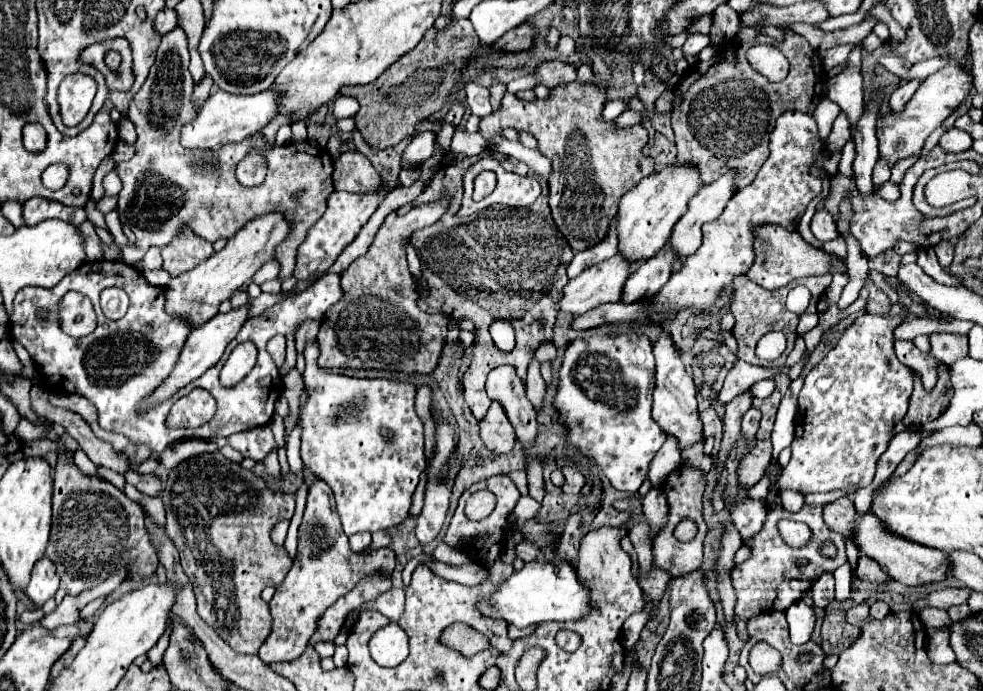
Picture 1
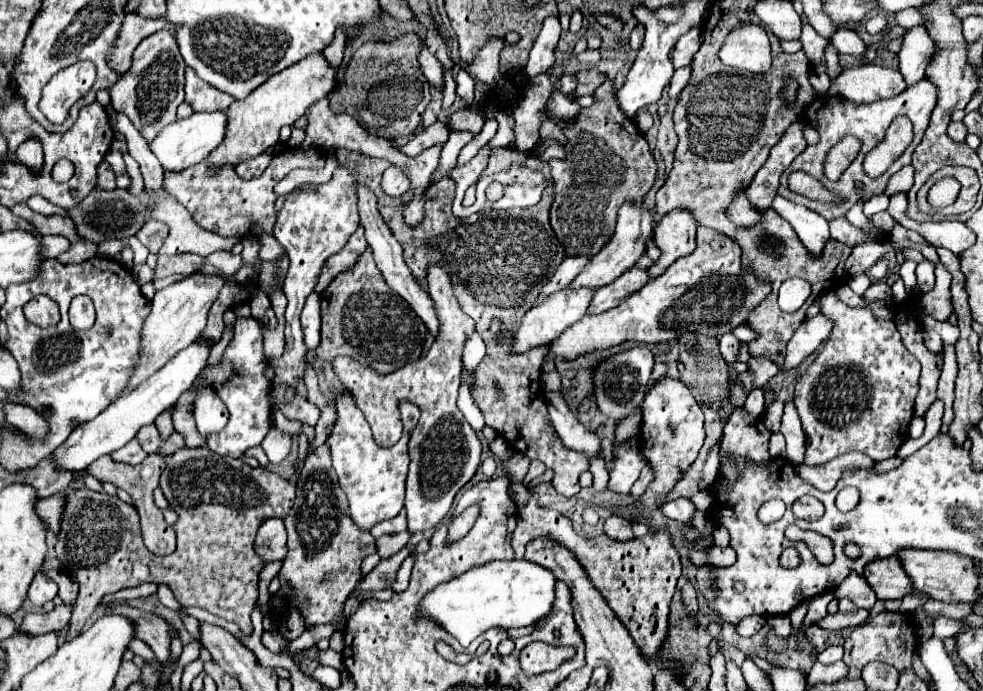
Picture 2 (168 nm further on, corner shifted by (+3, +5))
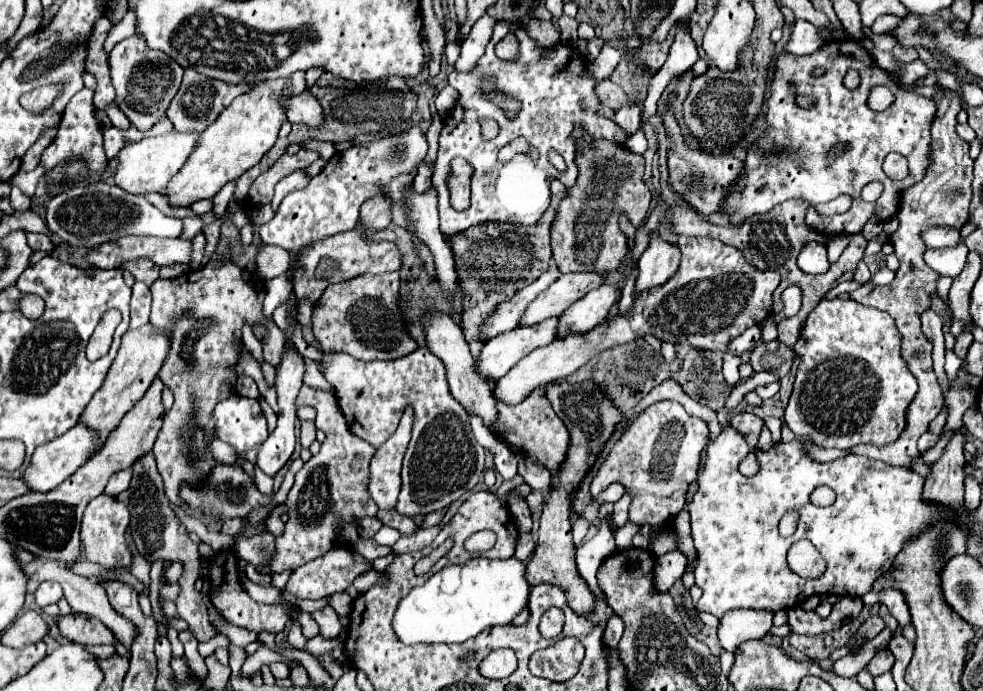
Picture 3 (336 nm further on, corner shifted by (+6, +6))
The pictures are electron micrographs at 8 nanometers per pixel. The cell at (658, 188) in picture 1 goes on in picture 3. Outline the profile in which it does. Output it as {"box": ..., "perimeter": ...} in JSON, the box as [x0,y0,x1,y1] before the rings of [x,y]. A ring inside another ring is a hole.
{"box":[517,272,605,326],"perimeter":[[[575,272],[575,274],[561,274],[547,290],[543,290],[525,310],[517,326],[533,326],[541,324],[547,318],[561,316],[571,304],[583,298],[589,290],[597,288],[605,278],[601,274],[589,272]]]}

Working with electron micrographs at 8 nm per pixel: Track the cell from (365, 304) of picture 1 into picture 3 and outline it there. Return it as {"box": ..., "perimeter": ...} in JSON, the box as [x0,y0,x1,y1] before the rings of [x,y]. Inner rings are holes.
{"box":[313,272,417,360],"perimeter":[[[399,272],[389,274],[361,274],[351,280],[329,286],[319,302],[313,306],[313,334],[321,344],[323,352],[345,352],[359,360],[393,360],[403,358],[417,350],[415,340],[407,334],[401,322],[399,310]]]}

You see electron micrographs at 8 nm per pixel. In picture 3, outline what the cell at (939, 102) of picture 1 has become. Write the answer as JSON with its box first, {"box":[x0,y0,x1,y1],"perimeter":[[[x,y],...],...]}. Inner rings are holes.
{"box":[721,40,937,236],"perimeter":[[[831,40],[807,56],[793,56],[785,52],[779,54],[773,64],[771,96],[765,106],[765,132],[745,150],[747,158],[743,162],[743,172],[733,182],[733,188],[729,188],[729,196],[725,196],[727,200],[721,208],[721,214],[729,218],[729,226],[733,228],[739,228],[753,214],[769,212],[777,204],[791,198],[803,198],[815,206],[817,202],[829,202],[841,194],[847,194],[853,198],[853,204],[845,214],[819,216],[815,208],[809,208],[805,224],[813,232],[825,236],[859,234],[873,216],[877,216],[883,224],[895,218],[903,192],[921,182],[931,164],[931,124],[937,114],[935,102],[931,98],[901,90],[895,80],[877,66],[875,58],[863,48],[861,42]],[[815,66],[825,66],[827,74],[813,78],[811,70]],[[849,68],[855,68],[861,74],[861,86],[857,90],[847,90],[843,86],[843,76]],[[879,84],[891,88],[895,94],[895,102],[881,114],[867,108],[871,88]],[[799,94],[815,96],[815,108],[799,108],[795,104],[795,96]],[[837,144],[847,146],[847,150],[827,164],[825,156]],[[889,152],[901,152],[909,162],[909,176],[901,182],[887,178],[881,168]],[[873,180],[881,182],[885,190],[877,202],[863,202],[861,190]]]}

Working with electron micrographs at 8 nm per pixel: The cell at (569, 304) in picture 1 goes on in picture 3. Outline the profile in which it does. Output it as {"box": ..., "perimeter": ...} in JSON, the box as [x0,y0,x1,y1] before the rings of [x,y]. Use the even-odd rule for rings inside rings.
{"box":[475,318,557,382],"perimeter":[[[549,318],[543,324],[529,328],[515,328],[483,344],[479,358],[475,360],[475,372],[485,382],[497,382],[505,376],[523,356],[531,350],[553,342],[557,330],[557,318]]]}

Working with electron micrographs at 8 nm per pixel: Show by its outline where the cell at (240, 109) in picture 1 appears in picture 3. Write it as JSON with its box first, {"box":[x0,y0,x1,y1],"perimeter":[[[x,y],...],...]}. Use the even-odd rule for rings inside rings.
{"box":[113,130,199,196],"perimeter":[[[171,130],[171,132],[157,136],[157,138],[145,138],[141,142],[127,144],[117,156],[119,164],[117,164],[117,170],[113,176],[115,184],[135,196],[161,192],[167,186],[167,182],[181,170],[185,160],[189,158],[189,154],[193,152],[193,148],[197,144],[197,138],[199,138],[197,132],[181,134],[177,130]]]}

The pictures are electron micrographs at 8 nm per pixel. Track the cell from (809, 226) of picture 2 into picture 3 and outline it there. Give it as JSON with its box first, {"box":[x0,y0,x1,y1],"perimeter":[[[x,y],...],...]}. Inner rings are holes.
{"box":[799,242,829,274],"perimeter":[[[809,242],[799,254],[799,266],[807,274],[823,274],[823,272],[827,272],[829,262],[827,262],[825,246],[817,244],[817,242]]]}

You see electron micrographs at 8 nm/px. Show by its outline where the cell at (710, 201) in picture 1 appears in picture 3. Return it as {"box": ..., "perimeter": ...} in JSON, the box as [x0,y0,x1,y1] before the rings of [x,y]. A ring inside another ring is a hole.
{"box":[635,238,681,296],"perimeter":[[[653,238],[649,248],[637,262],[637,282],[635,282],[635,296],[643,290],[655,288],[665,284],[673,272],[677,272],[681,260],[679,246],[671,246],[661,238]]]}

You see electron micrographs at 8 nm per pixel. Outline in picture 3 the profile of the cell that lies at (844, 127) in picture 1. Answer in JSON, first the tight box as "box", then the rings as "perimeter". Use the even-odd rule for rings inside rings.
{"box":[785,20,823,54],"perimeter":[[[797,20],[793,32],[785,44],[785,52],[789,54],[811,54],[823,46],[823,40],[817,36],[817,28],[805,20]]]}

